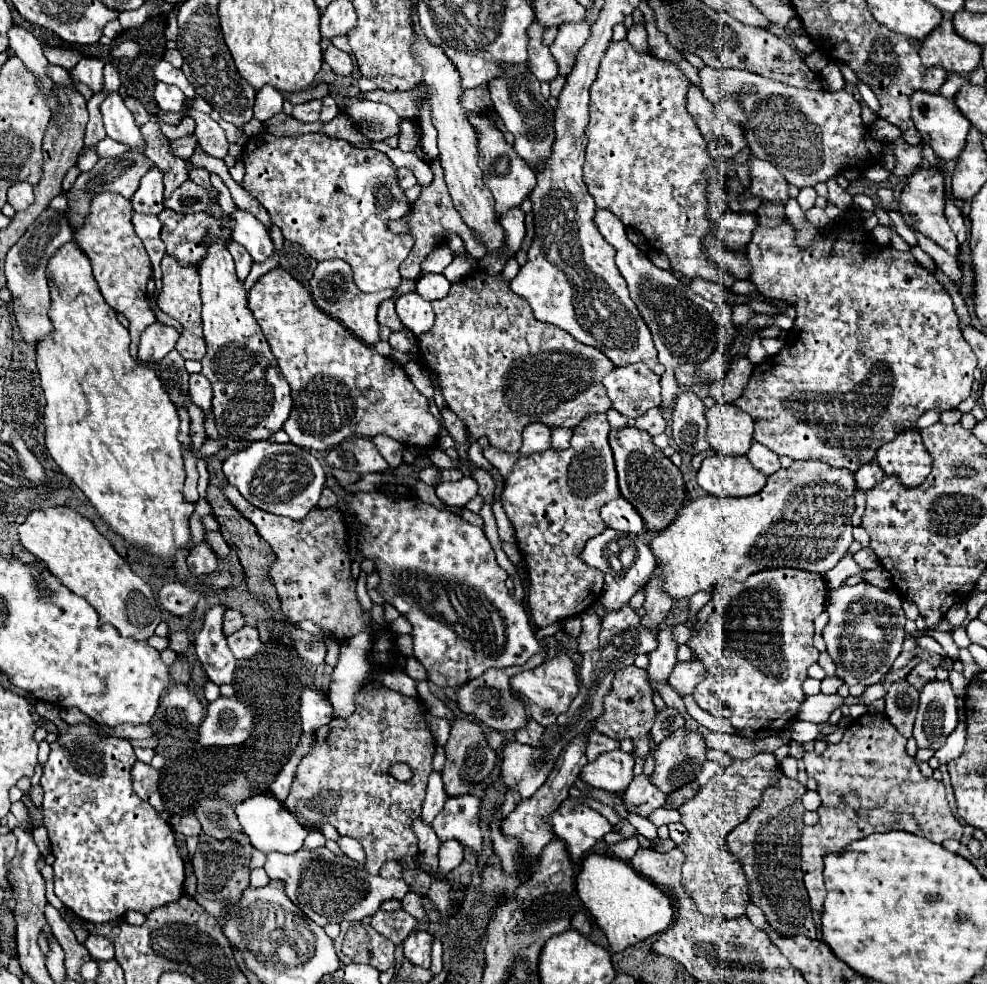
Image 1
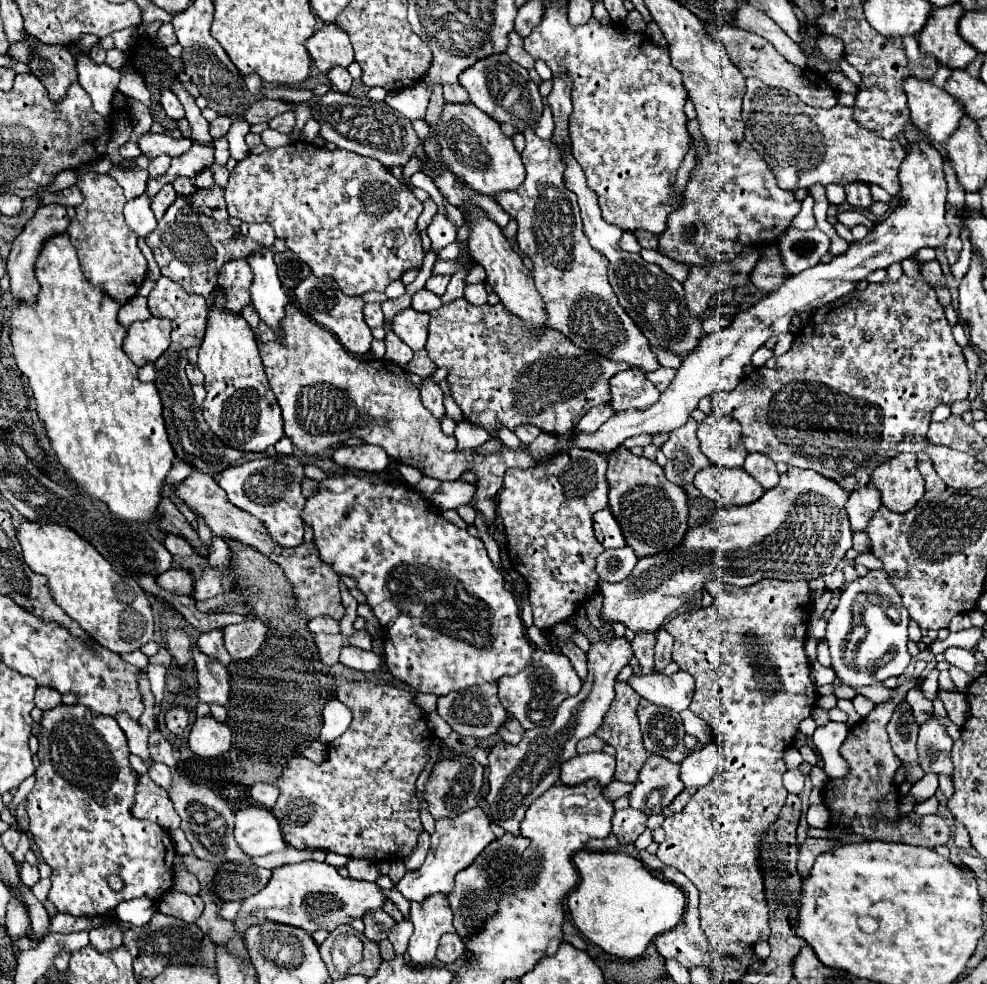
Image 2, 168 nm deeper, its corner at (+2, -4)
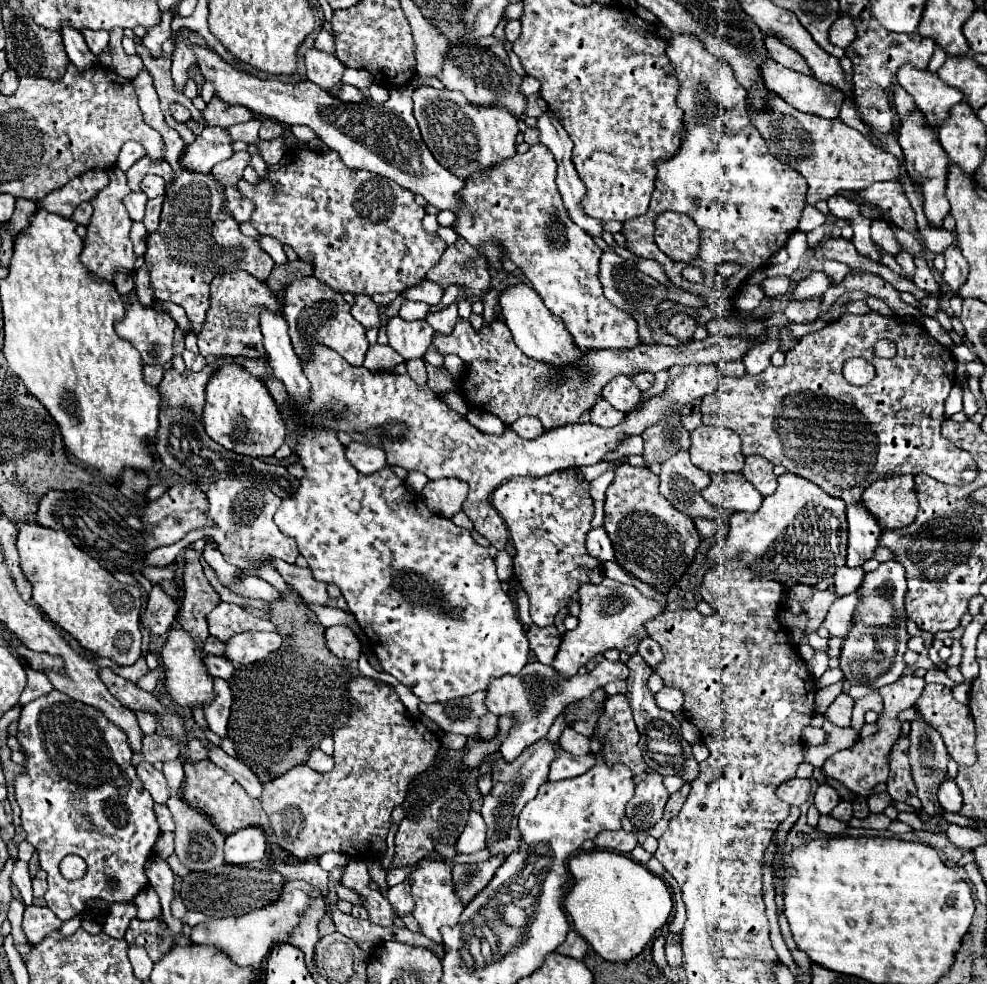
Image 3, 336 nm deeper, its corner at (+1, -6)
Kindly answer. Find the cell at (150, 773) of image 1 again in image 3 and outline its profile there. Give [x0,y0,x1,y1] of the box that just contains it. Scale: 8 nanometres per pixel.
[155,805,175,831]

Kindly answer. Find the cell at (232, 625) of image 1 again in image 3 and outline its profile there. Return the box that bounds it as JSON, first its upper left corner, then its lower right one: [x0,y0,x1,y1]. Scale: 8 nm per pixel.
[205,655,233,681]

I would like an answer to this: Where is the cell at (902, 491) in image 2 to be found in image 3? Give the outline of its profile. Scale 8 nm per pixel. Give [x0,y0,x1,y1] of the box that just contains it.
[861,475,919,529]

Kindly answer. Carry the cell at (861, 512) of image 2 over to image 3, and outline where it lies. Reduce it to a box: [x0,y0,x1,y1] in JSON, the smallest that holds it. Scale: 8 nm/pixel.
[847,503,881,567]

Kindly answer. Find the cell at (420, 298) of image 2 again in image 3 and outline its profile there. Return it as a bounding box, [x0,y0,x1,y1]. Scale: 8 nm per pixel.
[399,301,429,321]

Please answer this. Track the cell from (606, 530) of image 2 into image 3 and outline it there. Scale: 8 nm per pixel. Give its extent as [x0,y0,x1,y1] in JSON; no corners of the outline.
[585,527,613,563]

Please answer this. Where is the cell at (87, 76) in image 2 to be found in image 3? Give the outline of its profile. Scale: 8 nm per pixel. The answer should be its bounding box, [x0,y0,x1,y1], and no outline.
[61,25,97,71]

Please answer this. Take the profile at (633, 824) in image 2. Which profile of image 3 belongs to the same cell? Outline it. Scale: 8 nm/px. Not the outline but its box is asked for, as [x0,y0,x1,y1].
[593,829,637,855]

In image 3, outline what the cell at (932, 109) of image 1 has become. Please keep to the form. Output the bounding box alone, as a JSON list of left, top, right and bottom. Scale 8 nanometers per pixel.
[897,65,963,127]

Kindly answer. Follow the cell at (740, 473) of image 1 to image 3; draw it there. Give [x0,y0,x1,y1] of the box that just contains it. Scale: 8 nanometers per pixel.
[703,473,763,511]

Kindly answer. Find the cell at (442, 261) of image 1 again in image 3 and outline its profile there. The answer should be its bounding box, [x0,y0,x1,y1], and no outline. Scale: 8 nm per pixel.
[193,47,463,209]

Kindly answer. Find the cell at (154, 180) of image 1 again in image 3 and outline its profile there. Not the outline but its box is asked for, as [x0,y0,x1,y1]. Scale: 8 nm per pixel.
[181,127,235,173]

